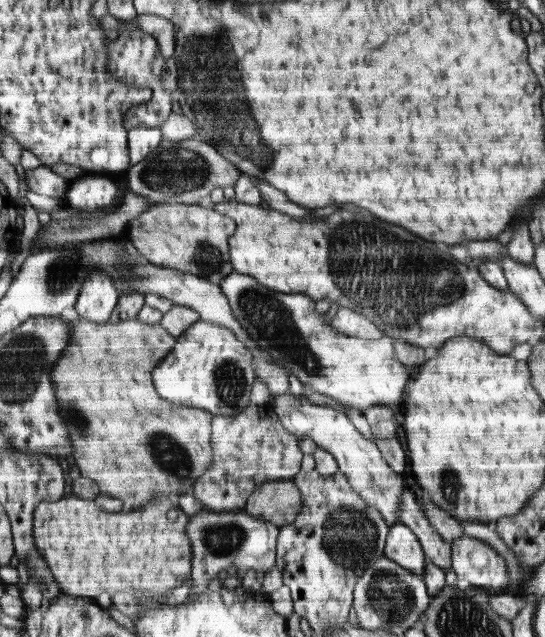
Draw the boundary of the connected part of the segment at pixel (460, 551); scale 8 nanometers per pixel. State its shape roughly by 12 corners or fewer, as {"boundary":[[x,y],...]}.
{"boundary":[[467,535],[451,567],[471,588],[511,592],[505,558]]}

